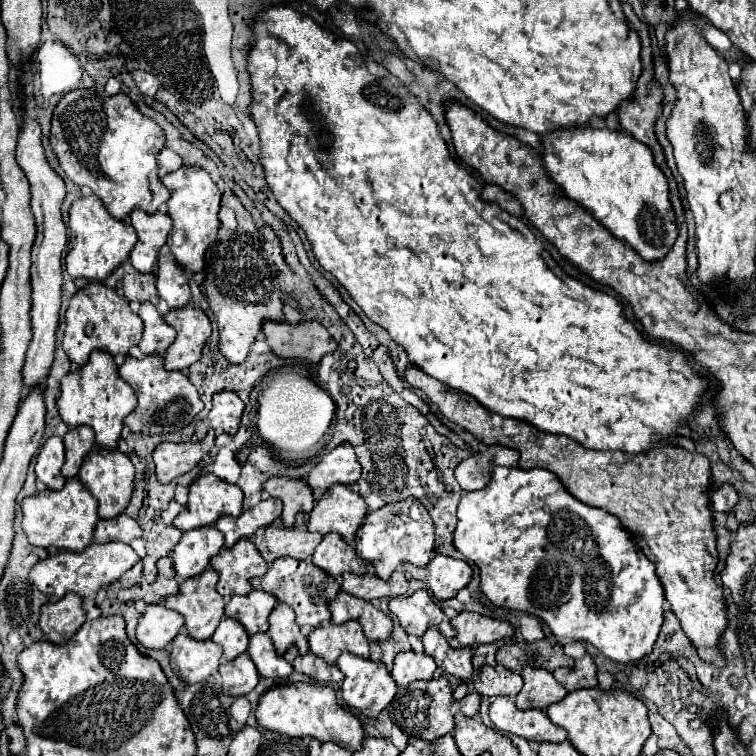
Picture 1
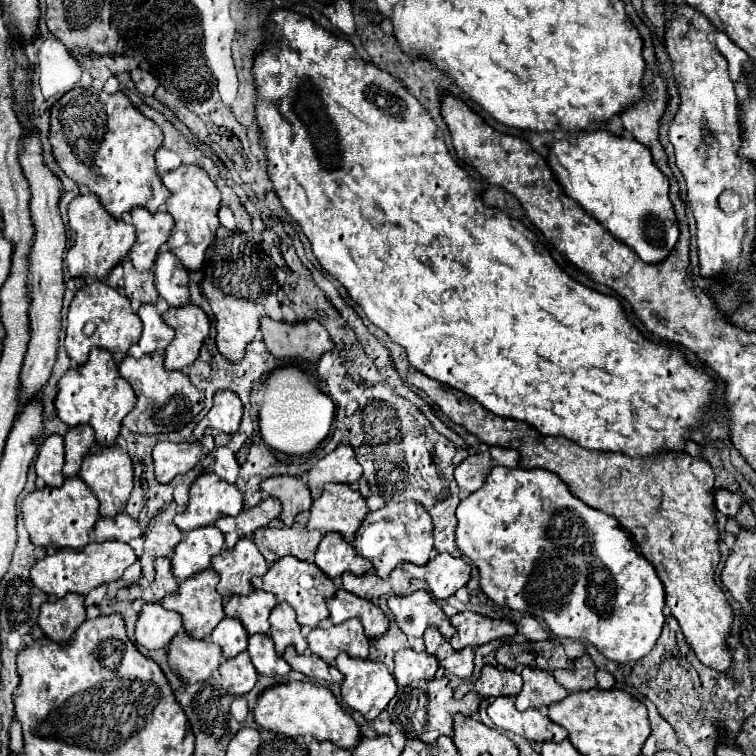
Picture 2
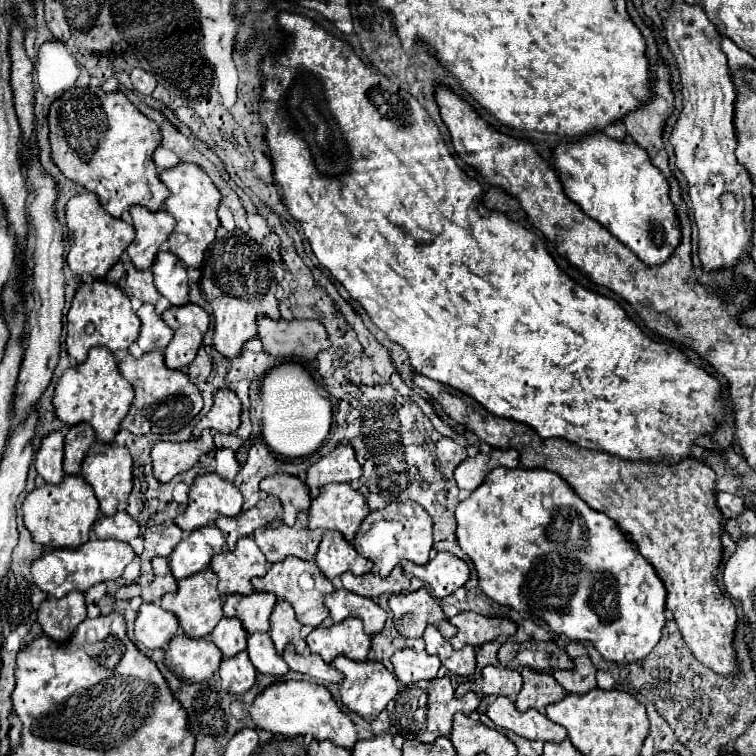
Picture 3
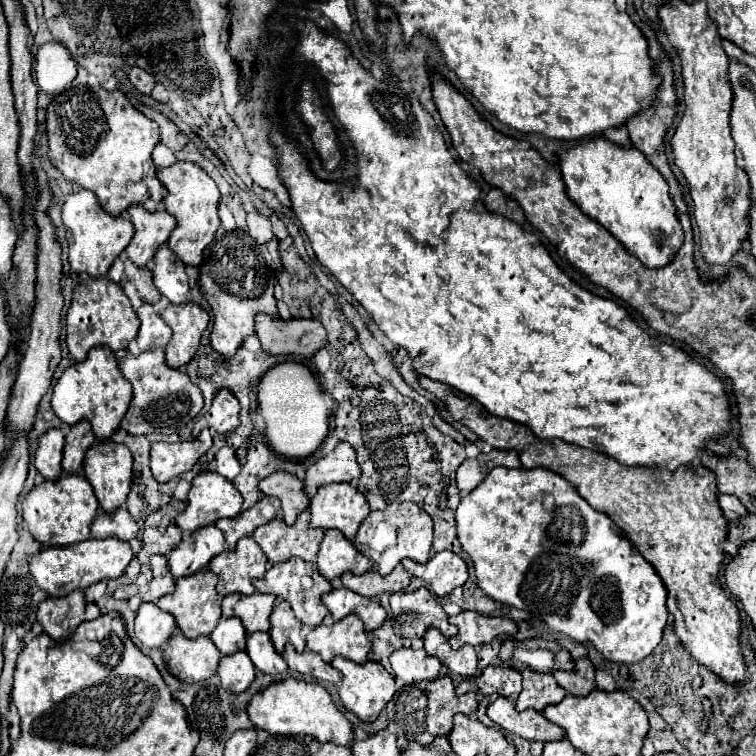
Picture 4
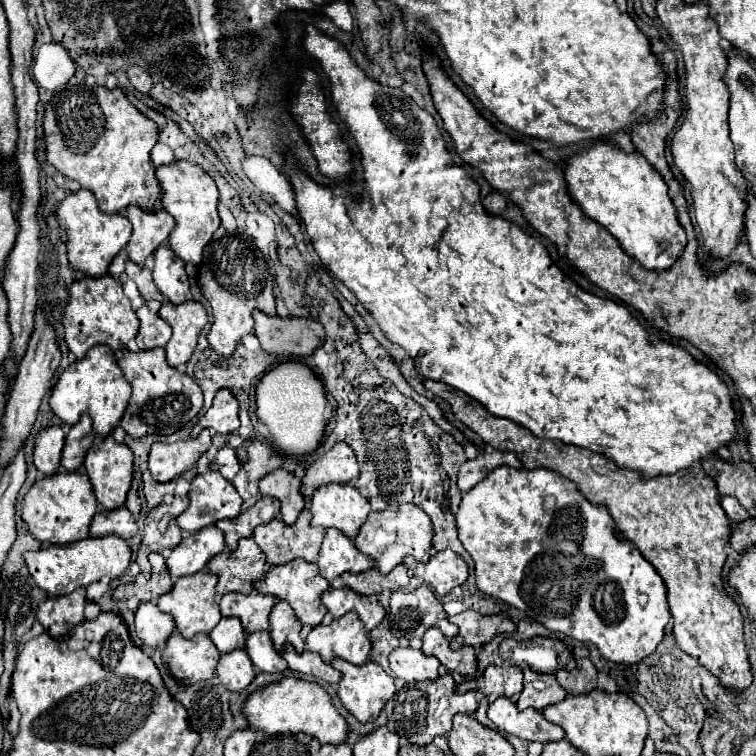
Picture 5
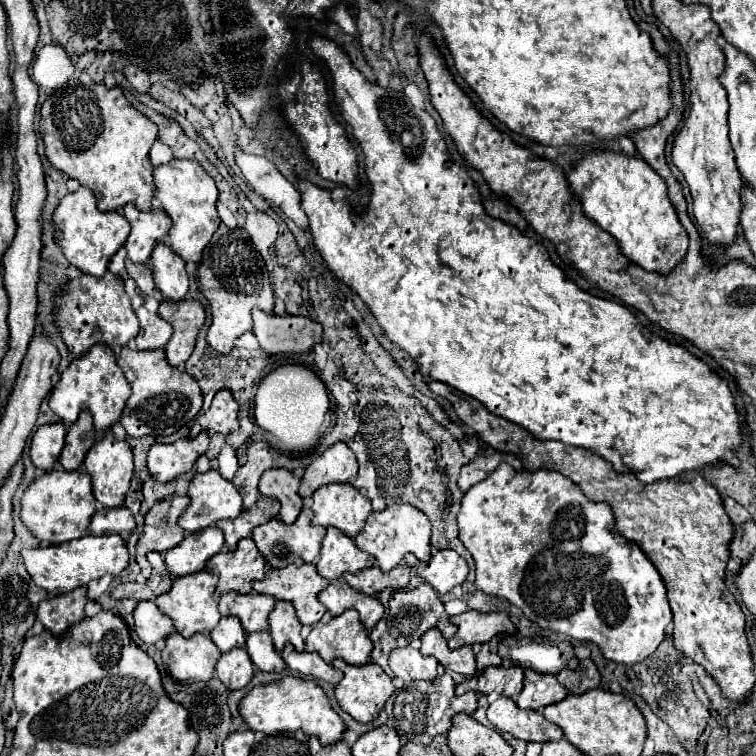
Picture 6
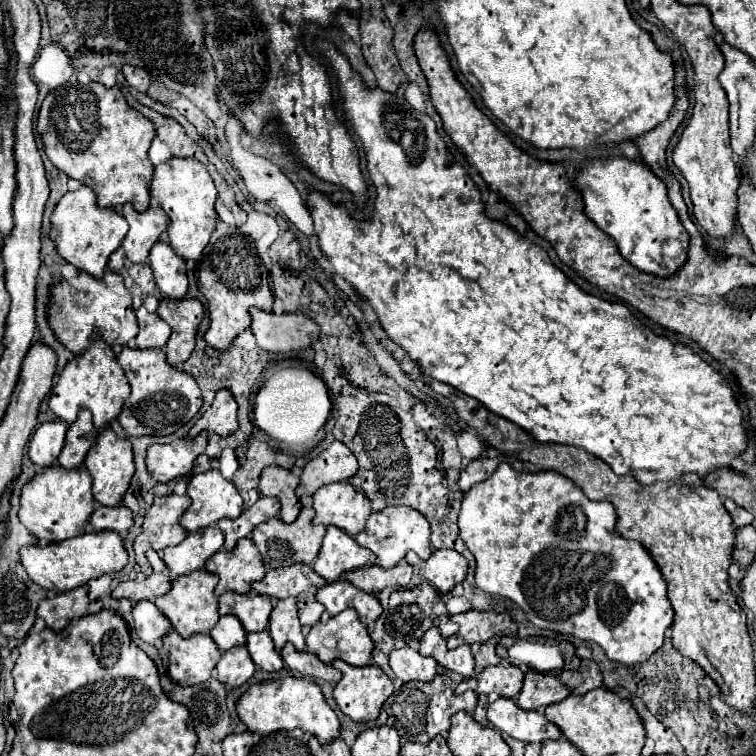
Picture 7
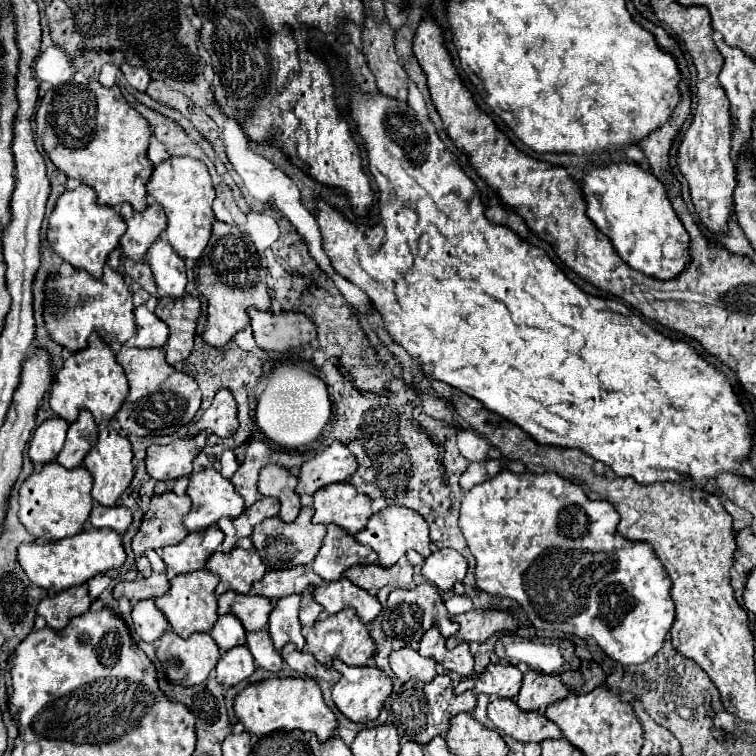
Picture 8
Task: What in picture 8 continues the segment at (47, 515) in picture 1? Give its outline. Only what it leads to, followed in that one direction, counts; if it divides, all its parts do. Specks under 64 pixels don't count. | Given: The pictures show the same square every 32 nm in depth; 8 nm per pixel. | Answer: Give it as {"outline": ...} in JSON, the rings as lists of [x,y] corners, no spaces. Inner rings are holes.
{"outline":[[[46,464],[36,468],[20,486],[20,522],[38,540],[62,540],[80,534],[92,510],[92,476],[84,466],[74,470],[62,468],[60,464]]]}

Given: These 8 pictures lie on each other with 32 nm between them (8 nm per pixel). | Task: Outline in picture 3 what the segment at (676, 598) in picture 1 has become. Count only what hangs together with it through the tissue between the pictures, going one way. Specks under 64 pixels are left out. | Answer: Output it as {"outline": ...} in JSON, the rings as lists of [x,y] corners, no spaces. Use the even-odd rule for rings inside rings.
{"outline":[[[414,374],[414,384],[424,388],[436,402],[440,402],[444,406],[444,412],[450,418],[454,418],[458,424],[472,430],[482,442],[490,444],[492,448],[518,450],[520,462],[524,468],[546,468],[550,472],[560,474],[574,488],[574,492],[584,502],[590,504],[590,508],[604,512],[606,516],[616,520],[620,530],[636,544],[638,552],[654,566],[660,580],[664,582],[666,590],[668,590],[666,608],[672,612],[672,616],[678,624],[678,630],[682,634],[682,640],[686,642],[686,646],[690,648],[694,658],[700,664],[708,666],[710,670],[714,670],[716,674],[722,674],[726,678],[740,674],[740,662],[738,662],[736,648],[734,648],[734,632],[736,632],[736,618],[738,618],[736,608],[730,602],[730,598],[726,598],[726,594],[720,590],[720,586],[716,582],[718,566],[722,562],[722,540],[720,538],[722,538],[724,520],[716,508],[716,494],[714,494],[716,492],[716,476],[714,476],[710,466],[706,466],[704,462],[698,462],[698,460],[684,460],[682,464],[676,464],[676,466],[658,464],[658,462],[626,462],[626,460],[620,460],[616,456],[608,456],[604,452],[580,448],[572,442],[568,444],[568,440],[562,440],[562,438],[542,440],[530,426],[514,422],[514,420],[498,418],[498,416],[486,412],[470,396],[466,396],[466,394],[446,386],[446,384],[430,380],[422,374]]]}

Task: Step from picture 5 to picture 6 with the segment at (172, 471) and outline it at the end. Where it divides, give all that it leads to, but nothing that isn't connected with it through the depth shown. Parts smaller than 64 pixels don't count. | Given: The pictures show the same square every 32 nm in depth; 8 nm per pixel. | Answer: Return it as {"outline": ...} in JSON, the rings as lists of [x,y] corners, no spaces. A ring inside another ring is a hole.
{"outline":[[[200,432],[196,438],[176,440],[174,444],[154,444],[148,452],[148,472],[158,482],[170,482],[190,472],[196,458],[206,452],[208,442],[208,432]]]}

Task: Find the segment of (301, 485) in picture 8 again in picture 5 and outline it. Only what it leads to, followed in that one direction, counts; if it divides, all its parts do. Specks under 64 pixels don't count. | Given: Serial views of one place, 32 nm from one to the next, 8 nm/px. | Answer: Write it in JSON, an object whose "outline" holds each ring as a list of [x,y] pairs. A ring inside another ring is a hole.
{"outline":[[[336,442],[322,458],[312,462],[302,478],[302,494],[312,496],[316,488],[330,482],[350,482],[358,478],[358,462],[352,448],[344,442]]]}

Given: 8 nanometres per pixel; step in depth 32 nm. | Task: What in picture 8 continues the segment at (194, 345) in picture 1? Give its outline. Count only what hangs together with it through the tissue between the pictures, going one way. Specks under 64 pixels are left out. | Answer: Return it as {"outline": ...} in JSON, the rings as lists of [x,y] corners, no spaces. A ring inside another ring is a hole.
{"outline":[[[186,294],[184,298],[158,298],[154,314],[168,324],[170,336],[164,346],[166,362],[176,366],[184,362],[194,346],[194,332],[200,318],[200,300]]]}

